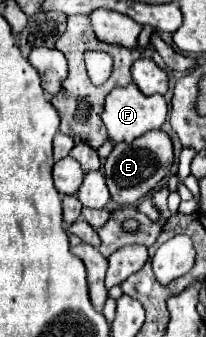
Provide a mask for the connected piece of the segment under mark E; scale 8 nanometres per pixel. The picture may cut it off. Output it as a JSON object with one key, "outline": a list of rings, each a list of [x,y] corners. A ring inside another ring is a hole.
{"outline":[[[160,128],[146,132],[144,136],[136,138],[130,144],[126,144],[126,142],[116,144],[104,164],[104,178],[106,178],[106,186],[110,190],[112,200],[118,202],[120,206],[138,204],[158,186],[158,182],[162,182],[166,176],[170,176],[172,158],[174,158],[172,140]]]}

